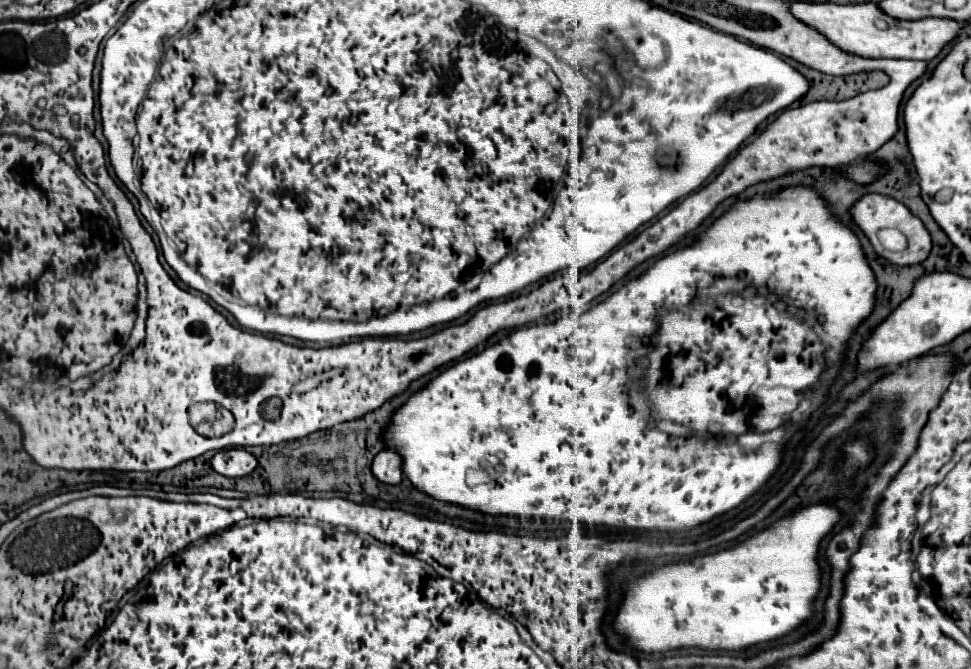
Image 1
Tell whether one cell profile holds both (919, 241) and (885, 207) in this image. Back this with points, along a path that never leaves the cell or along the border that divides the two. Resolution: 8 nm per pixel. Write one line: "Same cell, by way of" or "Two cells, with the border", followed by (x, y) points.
Same cell, by way of (890, 217)

